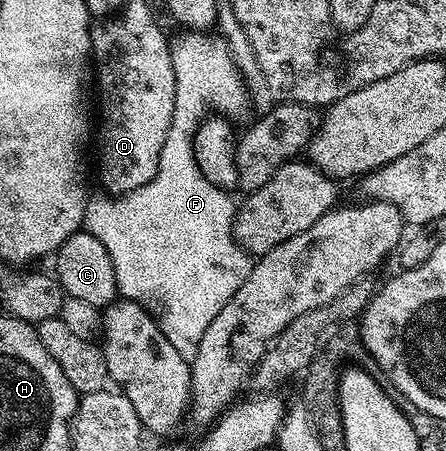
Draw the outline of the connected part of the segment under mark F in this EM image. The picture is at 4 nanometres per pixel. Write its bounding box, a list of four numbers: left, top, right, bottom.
[84,32,252,362]

